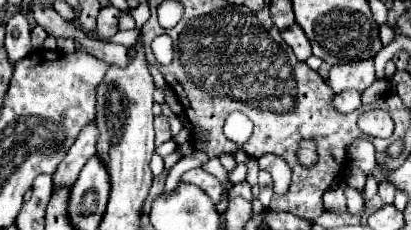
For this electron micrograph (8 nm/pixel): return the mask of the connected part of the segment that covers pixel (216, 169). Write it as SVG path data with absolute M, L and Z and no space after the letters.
M214 157L214 159L210 159L206 165L204 165L204 169L208 171L208 173L212 173L220 183L222 183L222 187L228 187L228 185L232 185L232 181L230 181L230 173L222 167L222 163Z

